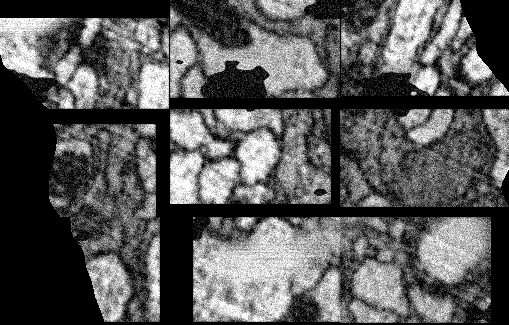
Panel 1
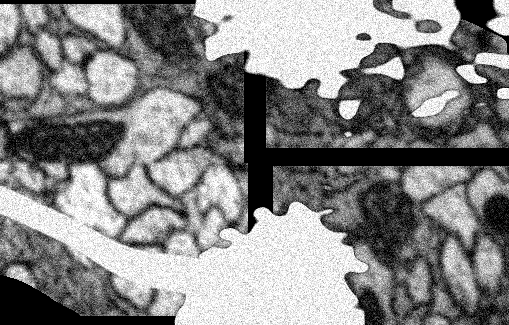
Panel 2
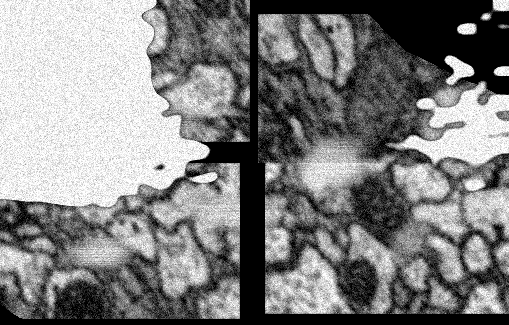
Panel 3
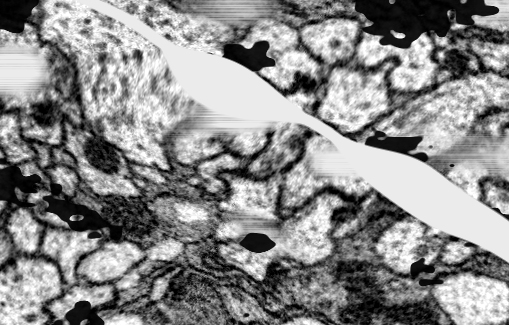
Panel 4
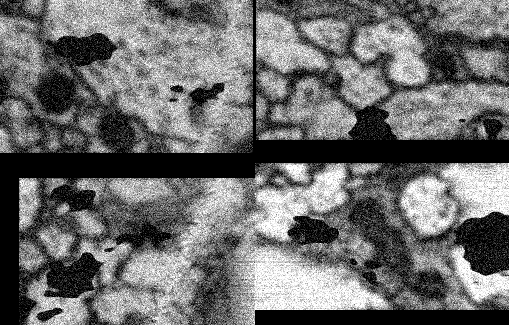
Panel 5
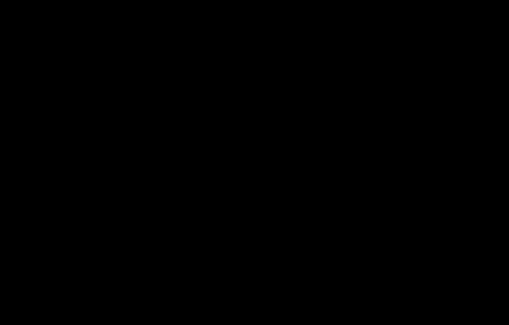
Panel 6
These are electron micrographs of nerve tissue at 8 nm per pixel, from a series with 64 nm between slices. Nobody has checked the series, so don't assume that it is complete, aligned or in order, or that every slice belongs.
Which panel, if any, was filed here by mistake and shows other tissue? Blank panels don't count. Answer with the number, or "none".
none

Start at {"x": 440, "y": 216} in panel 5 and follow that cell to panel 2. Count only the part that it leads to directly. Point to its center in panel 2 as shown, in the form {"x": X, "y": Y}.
{"x": 112, "y": 75}

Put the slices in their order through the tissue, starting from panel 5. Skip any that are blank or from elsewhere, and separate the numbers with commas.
5, 4, 3, 1, 2

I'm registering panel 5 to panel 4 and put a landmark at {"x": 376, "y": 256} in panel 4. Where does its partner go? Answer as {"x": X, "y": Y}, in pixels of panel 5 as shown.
{"x": 392, "y": 207}

